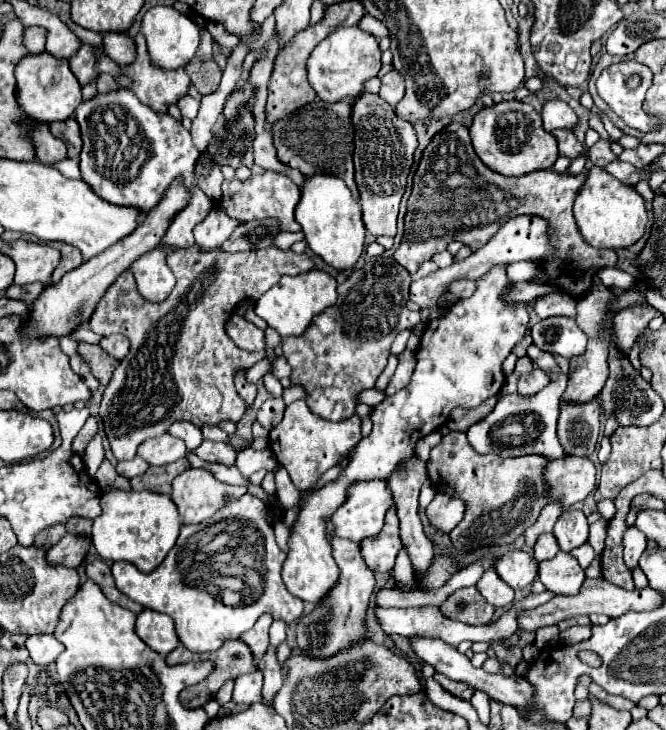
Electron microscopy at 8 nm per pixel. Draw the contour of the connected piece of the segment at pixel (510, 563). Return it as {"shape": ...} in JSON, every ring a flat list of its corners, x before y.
{"shape":[[509,551,493,565,497,575,513,589,523,589,533,583,537,575,537,563,527,551]]}

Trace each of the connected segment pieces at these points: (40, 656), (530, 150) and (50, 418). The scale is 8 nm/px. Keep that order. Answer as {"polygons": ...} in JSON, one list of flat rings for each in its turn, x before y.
{"polygons":[[[31,635,31,637,27,637,25,645,31,653,31,661,37,665,53,663,65,649,63,643,59,643,53,635]],[[501,101,483,107,473,117,469,133,479,159,505,177,521,177,539,169,551,169,559,157,555,137,543,129,539,113,523,101]],[[50,409,40,411,40,412,36,413,36,416,47,420,51,424,51,426,53,428,53,432,54,432,54,438,55,438,53,445,49,448,49,450,39,454,39,458,43,459,46,457,47,452,53,451,60,446,60,430,59,430,56,420,55,420,54,413]]]}

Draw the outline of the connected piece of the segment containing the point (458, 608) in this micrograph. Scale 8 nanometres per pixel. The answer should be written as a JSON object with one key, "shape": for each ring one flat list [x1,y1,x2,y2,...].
{"shape":[[475,587,457,589,441,605,441,611,447,619,461,621,467,625,489,625,495,613,495,607,489,605]]}

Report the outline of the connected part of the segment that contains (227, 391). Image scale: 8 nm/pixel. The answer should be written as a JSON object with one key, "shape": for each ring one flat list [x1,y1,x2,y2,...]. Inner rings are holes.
{"shape":[[199,245,170,250,175,251,169,255,169,269,177,277,177,289,163,303,145,301,127,269,107,289,89,321,94,333,103,337,123,333,131,341,129,355,115,369,99,407,111,451,119,461,133,459,143,441,165,435,171,423,191,421,201,427,203,423,187,409,187,393,193,393,199,383,211,383,223,395,223,405,209,419,209,425,219,425,221,421,239,423,245,403,235,389,235,373,251,367,265,353,249,353,235,347,229,335,223,333,225,321,239,303,245,299,257,301,281,275,299,275,315,267,305,253,297,255,275,245,243,253,227,253,221,247,203,251]]}

